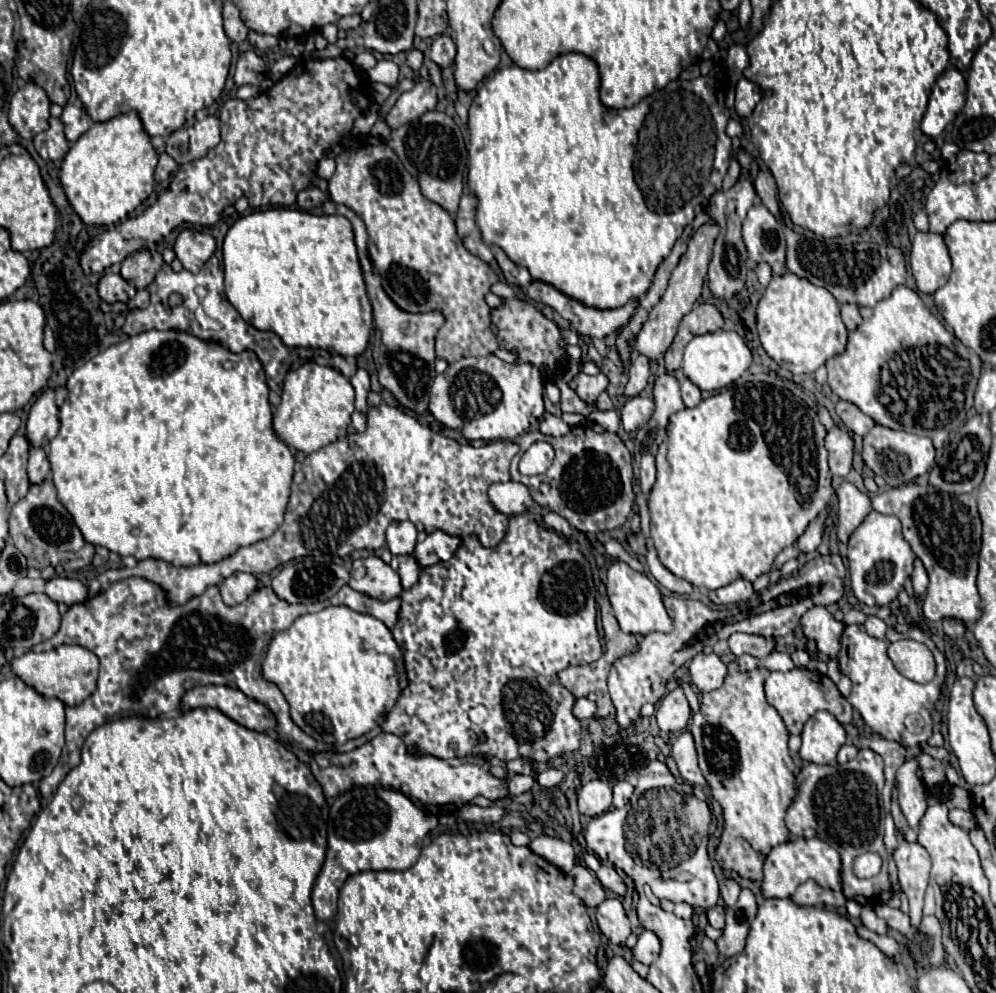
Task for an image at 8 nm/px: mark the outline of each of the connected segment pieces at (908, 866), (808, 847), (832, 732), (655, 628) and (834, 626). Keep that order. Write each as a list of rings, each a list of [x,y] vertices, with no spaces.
[[[897,832],[899,836],[899,848],[895,850],[893,854],[893,860],[897,864],[897,870],[899,870],[899,884],[901,884],[901,890],[905,892],[907,900],[909,900],[909,918],[911,918],[911,926],[919,926],[921,924],[921,916],[923,916],[923,898],[925,898],[925,890],[927,890],[927,884],[929,884],[929,872],[931,872],[931,860],[929,860],[929,854],[925,852],[925,848],[921,848],[919,844],[909,844],[901,838],[901,834]]]
[[[795,838],[789,844],[781,844],[773,848],[773,852],[765,860],[765,878],[763,878],[763,894],[765,898],[791,898],[795,888],[807,880],[817,882],[821,888],[841,890],[841,860],[839,852],[823,840],[811,838]]]
[[[815,712],[801,732],[801,758],[813,764],[835,762],[839,748],[845,744],[845,730],[831,712]]]
[[[615,562],[607,570],[607,584],[605,586],[607,586],[609,602],[613,606],[613,614],[615,614],[623,632],[635,634],[635,636],[647,636],[651,632],[665,632],[667,634],[673,630],[673,622],[667,614],[665,604],[663,604],[663,594],[649,576],[633,570],[625,562]]]
[[[815,606],[801,618],[801,628],[807,640],[813,640],[817,650],[830,659],[837,659],[845,624],[837,622],[823,606]]]

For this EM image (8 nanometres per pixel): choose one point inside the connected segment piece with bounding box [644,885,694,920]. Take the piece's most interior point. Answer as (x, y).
(683, 910)

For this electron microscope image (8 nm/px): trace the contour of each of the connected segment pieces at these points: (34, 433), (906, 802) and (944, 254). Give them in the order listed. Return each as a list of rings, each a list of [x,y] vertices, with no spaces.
[[[47,388],[33,402],[27,418],[27,438],[31,444],[49,446],[49,440],[59,432],[59,406],[55,402],[55,390]]]
[[[917,758],[911,762],[905,762],[897,770],[897,788],[899,788],[899,804],[901,810],[913,830],[917,830],[925,810],[927,810],[927,800],[925,800],[925,788],[921,786],[917,776]]]
[[[917,232],[913,238],[909,264],[921,292],[933,294],[937,288],[941,288],[951,274],[949,250],[943,234]]]

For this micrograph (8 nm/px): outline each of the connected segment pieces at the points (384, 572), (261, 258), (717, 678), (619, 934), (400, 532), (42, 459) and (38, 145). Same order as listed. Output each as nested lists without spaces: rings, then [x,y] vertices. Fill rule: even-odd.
[[[369,556],[365,560],[353,562],[349,586],[369,598],[383,602],[399,598],[403,592],[399,574],[393,572],[391,566],[377,556]]]
[[[281,207],[254,210],[229,228],[223,242],[223,270],[227,298],[241,318],[257,330],[277,334],[285,346],[323,348],[341,356],[361,356],[367,350],[373,310],[365,290],[355,234],[345,216],[317,216]]]
[[[697,654],[689,664],[689,674],[693,686],[697,686],[701,692],[711,692],[723,686],[727,666],[717,654]]]
[[[607,898],[603,904],[595,908],[595,918],[599,930],[613,942],[613,944],[625,944],[627,936],[631,934],[629,918],[617,898]]]
[[[393,522],[387,528],[387,548],[395,556],[411,554],[417,544],[417,530],[411,522]]]
[[[33,446],[31,452],[29,452],[29,468],[27,468],[27,474],[29,474],[29,480],[31,484],[39,484],[41,480],[49,478],[49,460],[47,460],[47,454],[41,446]]]
[[[59,118],[49,120],[49,130],[33,138],[35,150],[43,160],[63,160],[69,152],[69,142],[65,138],[65,126]]]

